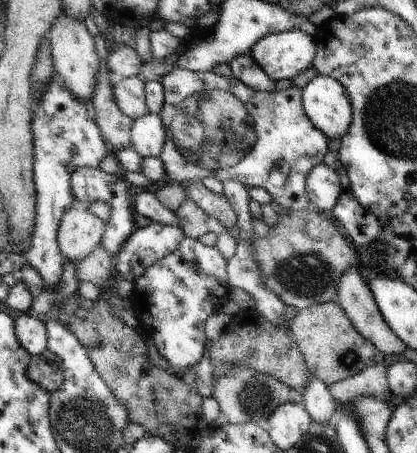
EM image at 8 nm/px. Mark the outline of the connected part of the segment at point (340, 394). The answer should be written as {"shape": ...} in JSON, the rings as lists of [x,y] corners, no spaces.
{"shape":[[[382,362],[372,363],[362,373],[330,385],[329,392],[339,403],[348,403],[358,397],[390,399],[392,393],[387,377],[387,367]]]}

